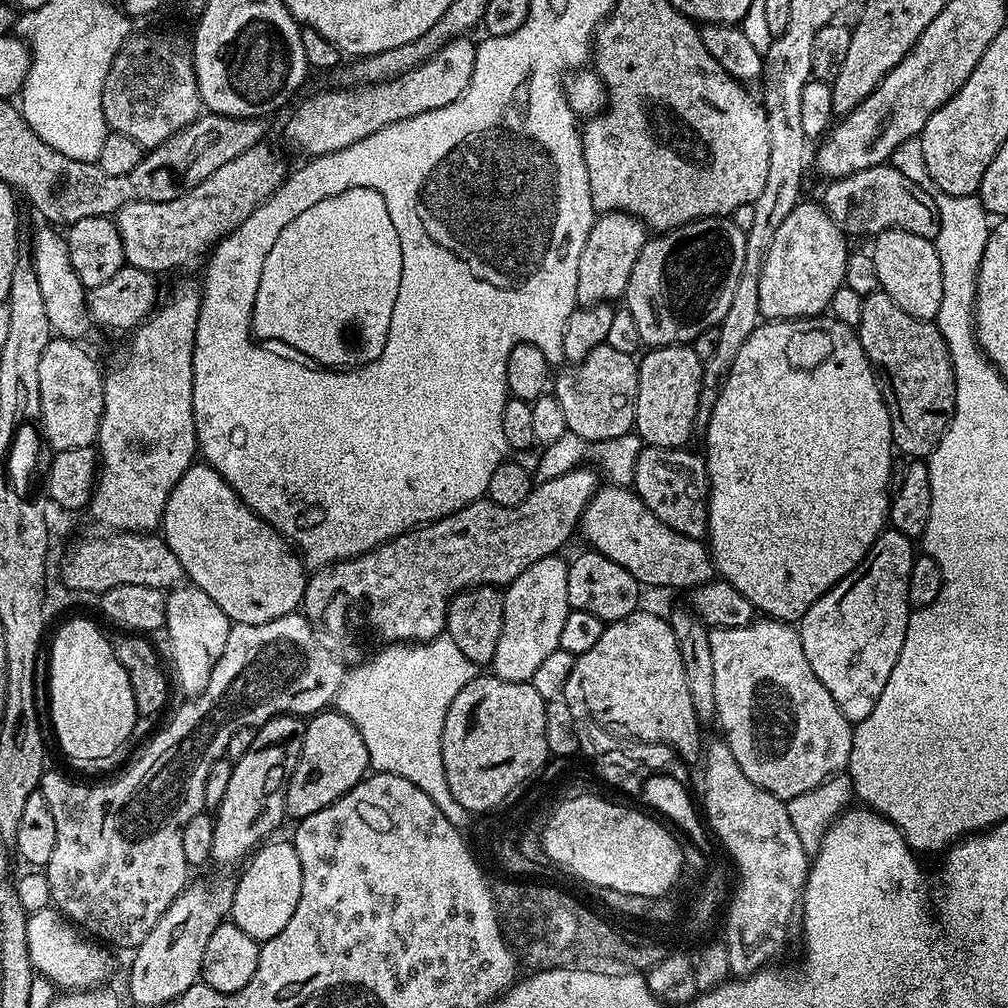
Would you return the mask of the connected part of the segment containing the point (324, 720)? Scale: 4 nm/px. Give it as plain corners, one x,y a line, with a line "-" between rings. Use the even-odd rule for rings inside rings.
335,710
317,712
304,724
304,739
300,741
300,756
296,760
291,778
288,779
288,789
284,795
285,813
289,817
303,818
330,806
339,796
345,796
355,784
364,779
369,768
366,742
362,742
362,734
358,734
356,727

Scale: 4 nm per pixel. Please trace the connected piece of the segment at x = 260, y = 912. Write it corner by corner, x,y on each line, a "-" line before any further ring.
269,839
261,843
247,857
243,865
244,873
240,881
235,881
232,889
232,910
230,913
231,923
237,924
250,938
263,942
274,938
278,930
286,930
286,922
290,922
290,914
294,914
294,906
298,906
298,898
302,898
302,862
298,862
298,850
287,839

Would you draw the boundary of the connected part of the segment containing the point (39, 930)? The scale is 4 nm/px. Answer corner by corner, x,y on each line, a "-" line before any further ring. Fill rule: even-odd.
52,906
29,915
28,925
26,926
26,946
33,969
39,975
41,972
50,983
57,984
60,990
83,990
97,987
103,981
100,979
108,972
108,956
103,952
105,949
95,939
85,935
71,920
64,917

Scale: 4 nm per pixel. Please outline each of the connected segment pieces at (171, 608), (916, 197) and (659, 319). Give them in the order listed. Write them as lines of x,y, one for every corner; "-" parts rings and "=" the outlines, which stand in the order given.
184,582
167,593
164,628
168,632
168,644
172,647
171,671
175,687
177,684
185,692
185,697
191,698
206,690
206,682
210,682
210,674
218,658
222,658
222,649
226,646
232,626
228,616
222,614
218,602
214,602
214,598
210,598
210,594
196,584
=
891,163
858,170
840,180
831,181
827,186
829,188
824,192
822,207
829,218
849,237
875,238
880,232
900,228
935,241
940,229
935,195
929,189
910,182
910,178
893,168
=
711,216
669,228
649,239
638,254
638,262
634,262
634,270
630,270
630,282
622,297
634,314
641,345
691,345
702,330
720,325
734,299
742,258
746,258
744,234
730,218

